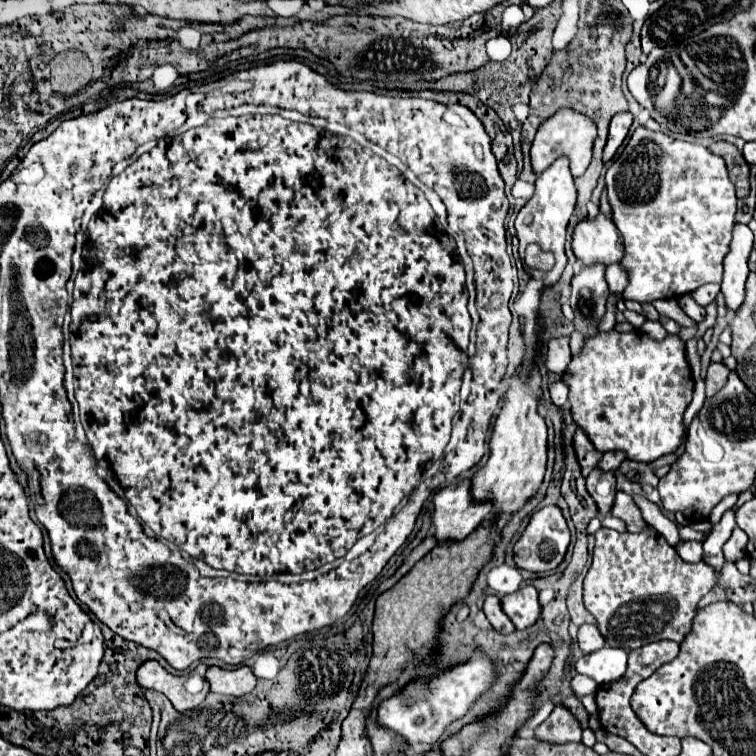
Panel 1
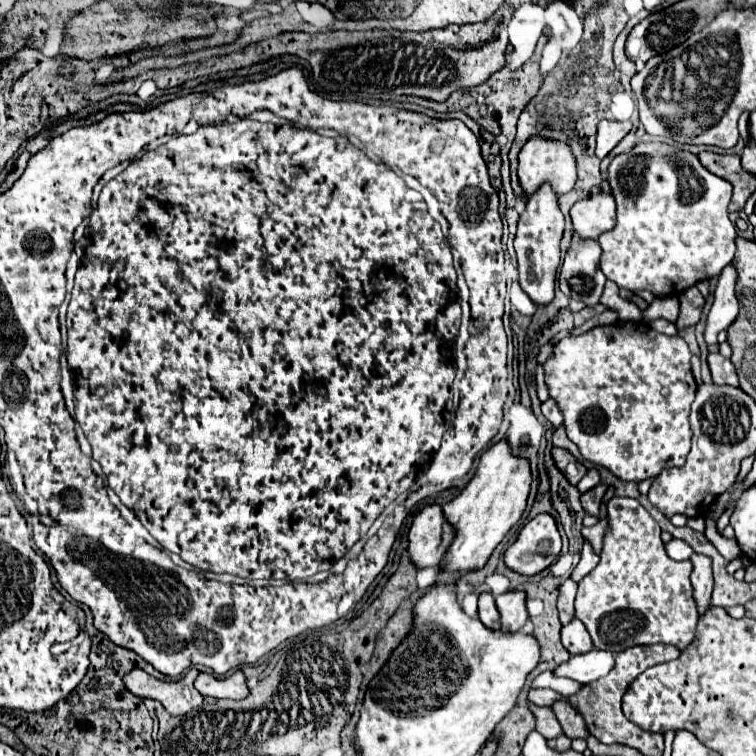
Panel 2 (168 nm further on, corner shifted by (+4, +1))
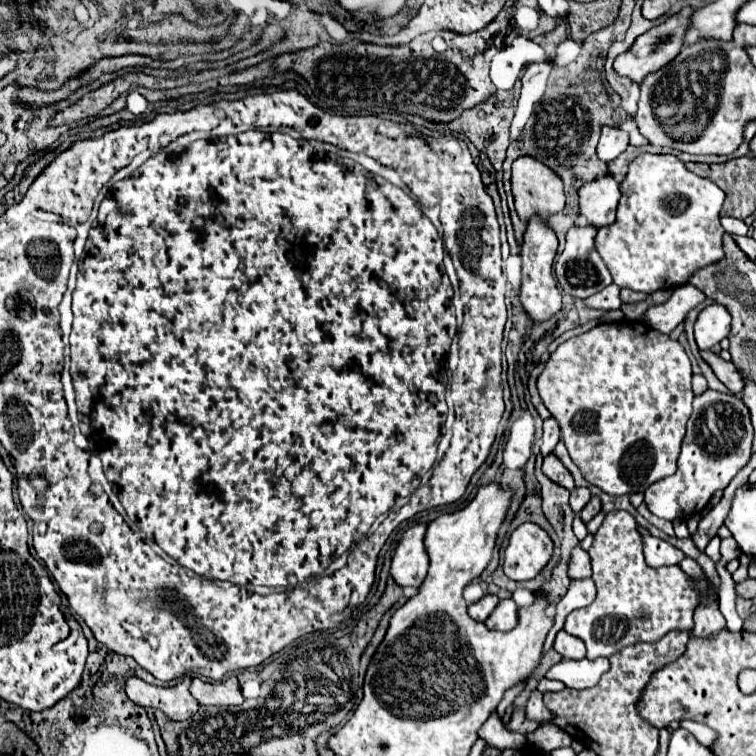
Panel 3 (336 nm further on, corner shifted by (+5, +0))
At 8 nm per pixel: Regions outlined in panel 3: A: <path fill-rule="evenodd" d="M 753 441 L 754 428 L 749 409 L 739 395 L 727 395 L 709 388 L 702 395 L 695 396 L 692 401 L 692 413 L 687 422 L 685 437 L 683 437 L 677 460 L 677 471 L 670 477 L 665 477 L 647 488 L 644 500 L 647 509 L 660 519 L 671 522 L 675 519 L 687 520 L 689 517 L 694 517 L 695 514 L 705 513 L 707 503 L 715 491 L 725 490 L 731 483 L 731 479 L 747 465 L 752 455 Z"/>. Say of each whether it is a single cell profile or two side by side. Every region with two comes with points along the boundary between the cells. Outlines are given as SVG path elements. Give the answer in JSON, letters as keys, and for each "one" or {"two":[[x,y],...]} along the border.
{"A":"one"}

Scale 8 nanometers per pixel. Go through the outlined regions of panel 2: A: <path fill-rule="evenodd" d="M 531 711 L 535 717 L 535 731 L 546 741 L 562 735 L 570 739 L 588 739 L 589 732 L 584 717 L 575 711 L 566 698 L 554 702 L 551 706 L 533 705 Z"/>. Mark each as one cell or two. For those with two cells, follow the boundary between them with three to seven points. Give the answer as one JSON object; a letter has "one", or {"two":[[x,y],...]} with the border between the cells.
{"A":{"two":[[551,706],[557,720],[564,734]]}}

